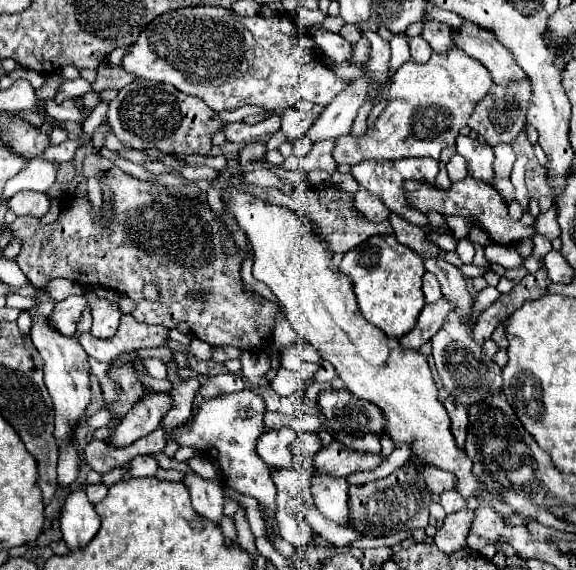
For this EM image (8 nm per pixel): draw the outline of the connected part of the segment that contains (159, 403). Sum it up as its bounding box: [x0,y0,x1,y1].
[109,392,173,448]

